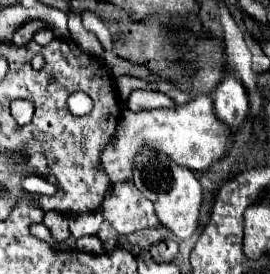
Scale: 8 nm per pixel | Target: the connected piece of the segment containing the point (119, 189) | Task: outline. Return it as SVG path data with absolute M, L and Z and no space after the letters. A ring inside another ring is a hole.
M132 182L112 184L100 210L119 234L130 234L158 226L154 204L144 198Z

